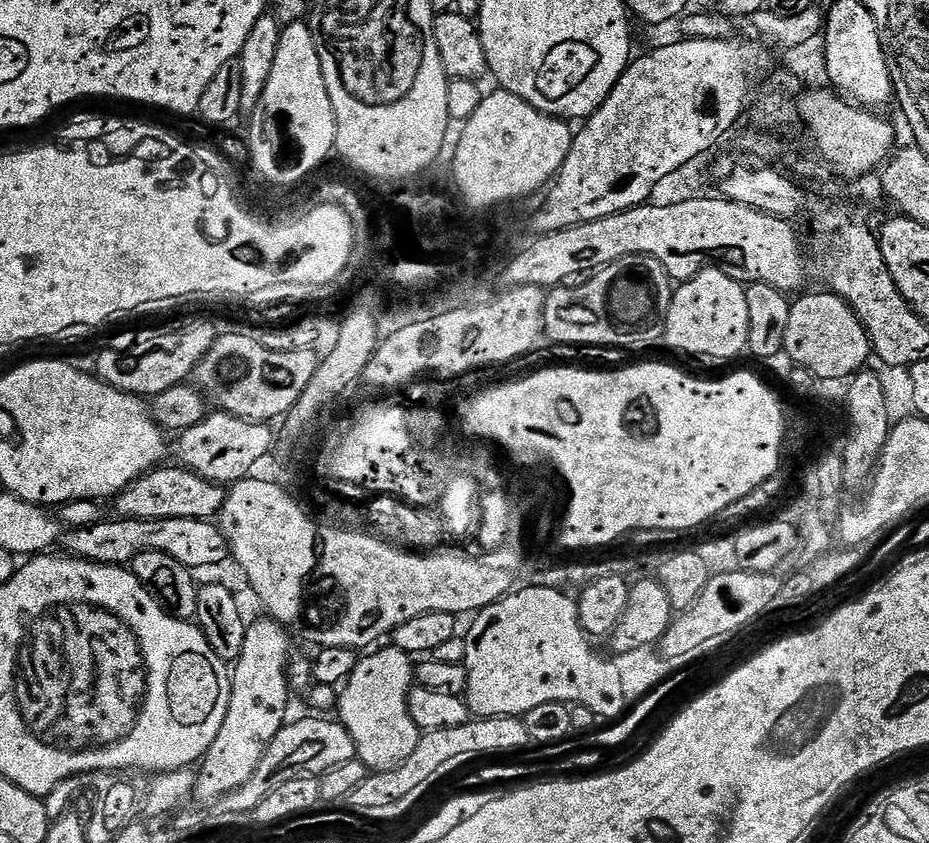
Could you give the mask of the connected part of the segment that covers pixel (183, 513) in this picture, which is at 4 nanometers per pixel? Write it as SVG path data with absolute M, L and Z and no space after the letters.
M157 466L145 472L115 497L115 515L125 520L162 520L164 518L194 518L215 521L224 508L225 485L202 478L183 466Z

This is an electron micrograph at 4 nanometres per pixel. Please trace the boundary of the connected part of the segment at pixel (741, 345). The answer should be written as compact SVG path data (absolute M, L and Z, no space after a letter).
M705 266L693 280L683 281L673 291L668 317L664 320L663 343L669 344L676 352L685 352L688 356L705 356L708 360L732 360L735 356L745 355L750 334L750 314L744 289L745 285L722 274L722 270Z

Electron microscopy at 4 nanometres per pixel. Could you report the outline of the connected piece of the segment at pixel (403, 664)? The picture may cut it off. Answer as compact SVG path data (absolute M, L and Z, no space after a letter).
M387 647L381 652L373 651L368 654L373 654L373 656L368 656L365 660L364 657L357 659L356 669L350 673L347 680L343 681L338 692L339 723L344 725L344 729L347 730L354 742L356 759L361 760L368 767L369 773L389 772L402 766L402 762L406 762L406 758L410 758L410 754L414 754L422 735L422 731L411 717L408 705L408 694L414 687L413 657L401 648Z

